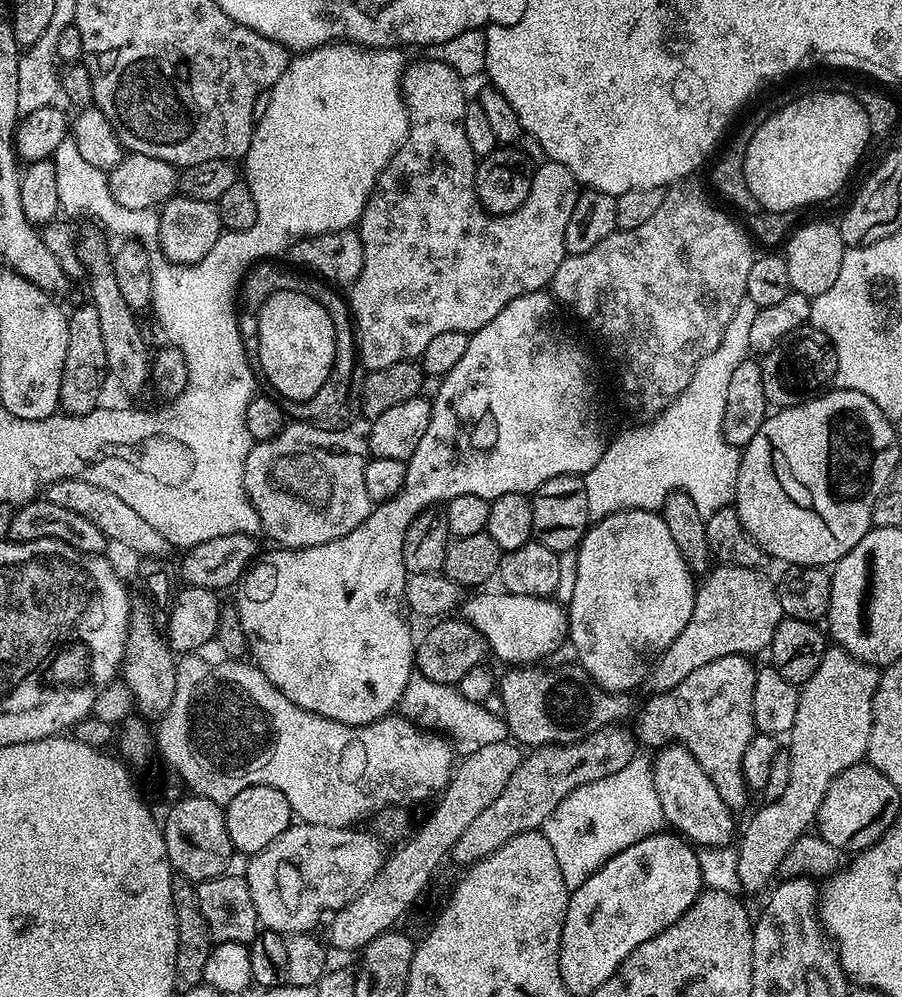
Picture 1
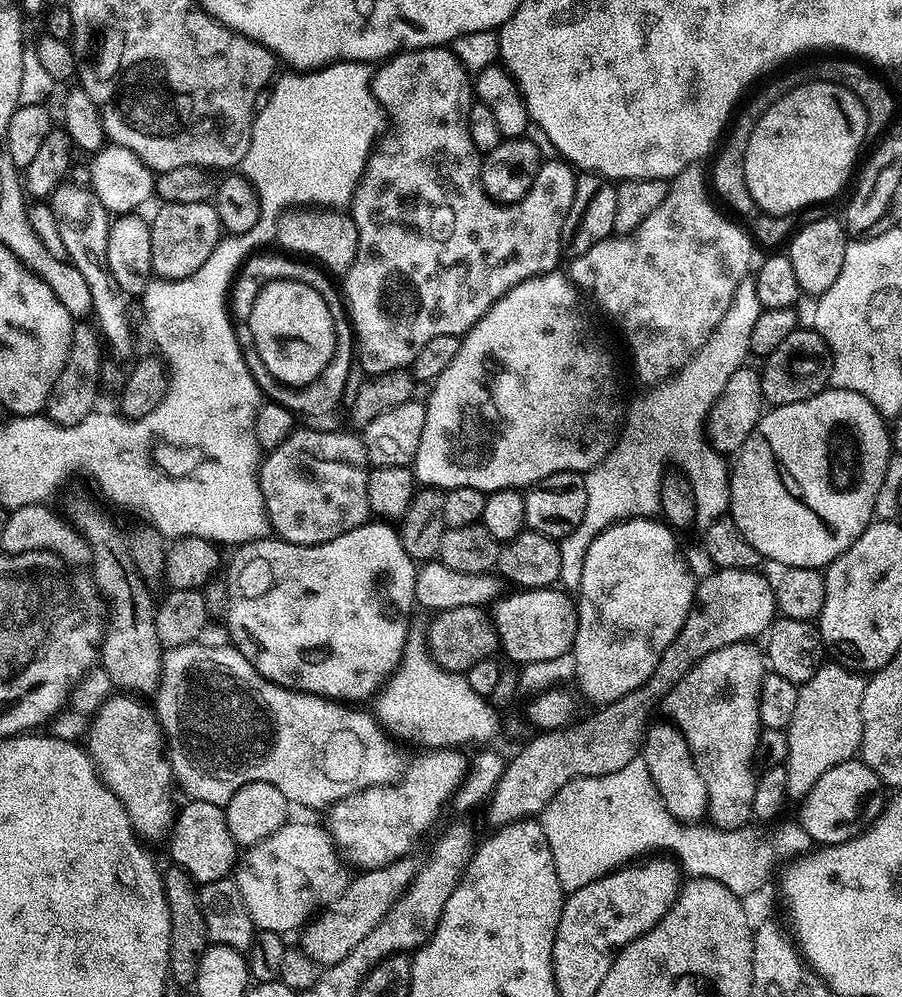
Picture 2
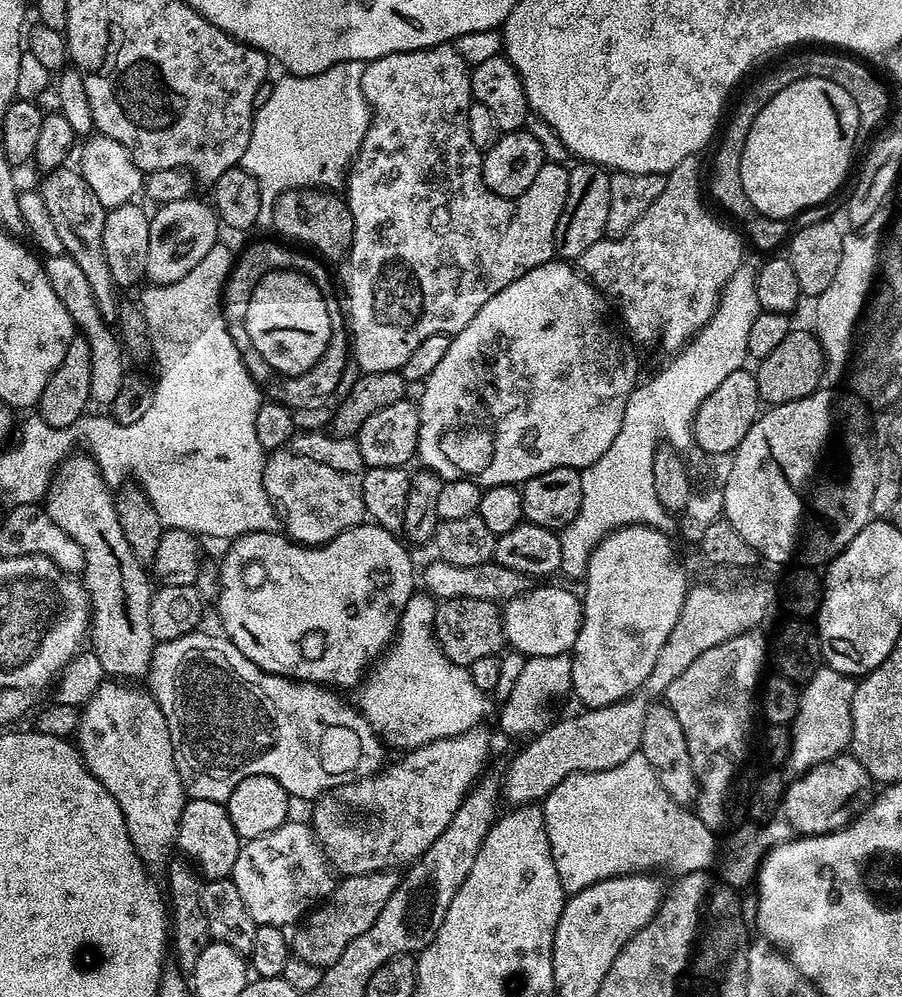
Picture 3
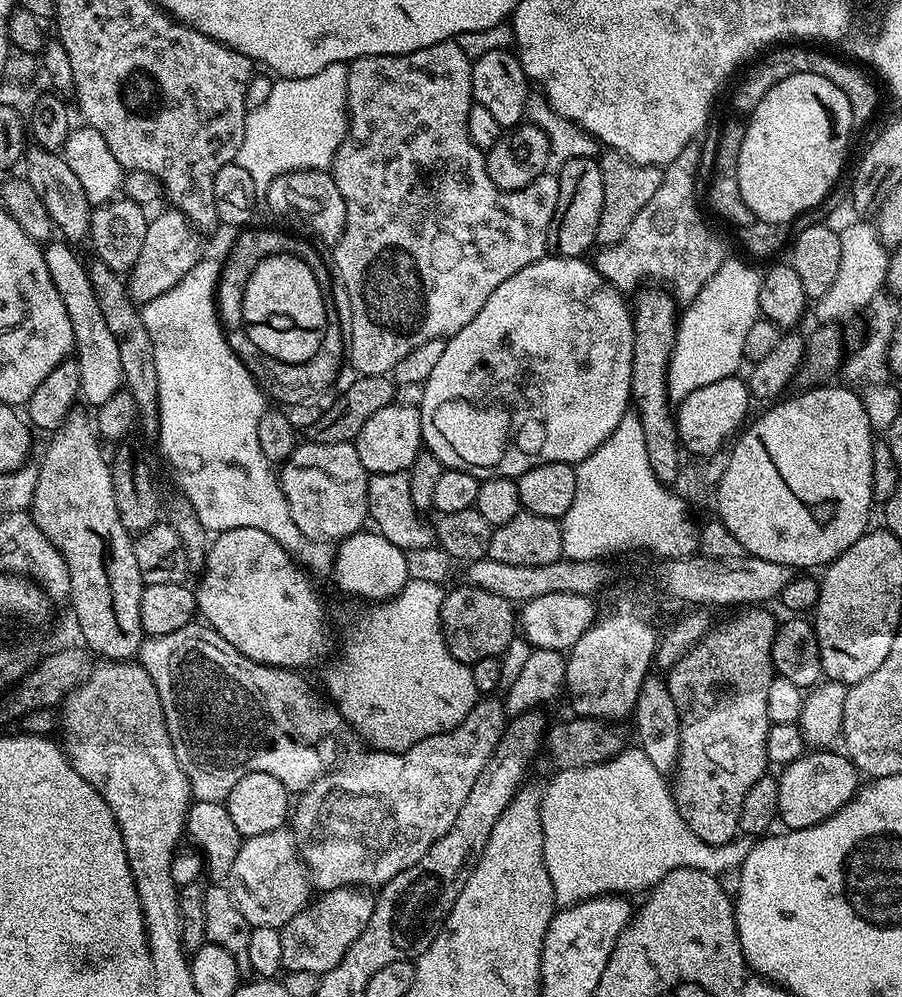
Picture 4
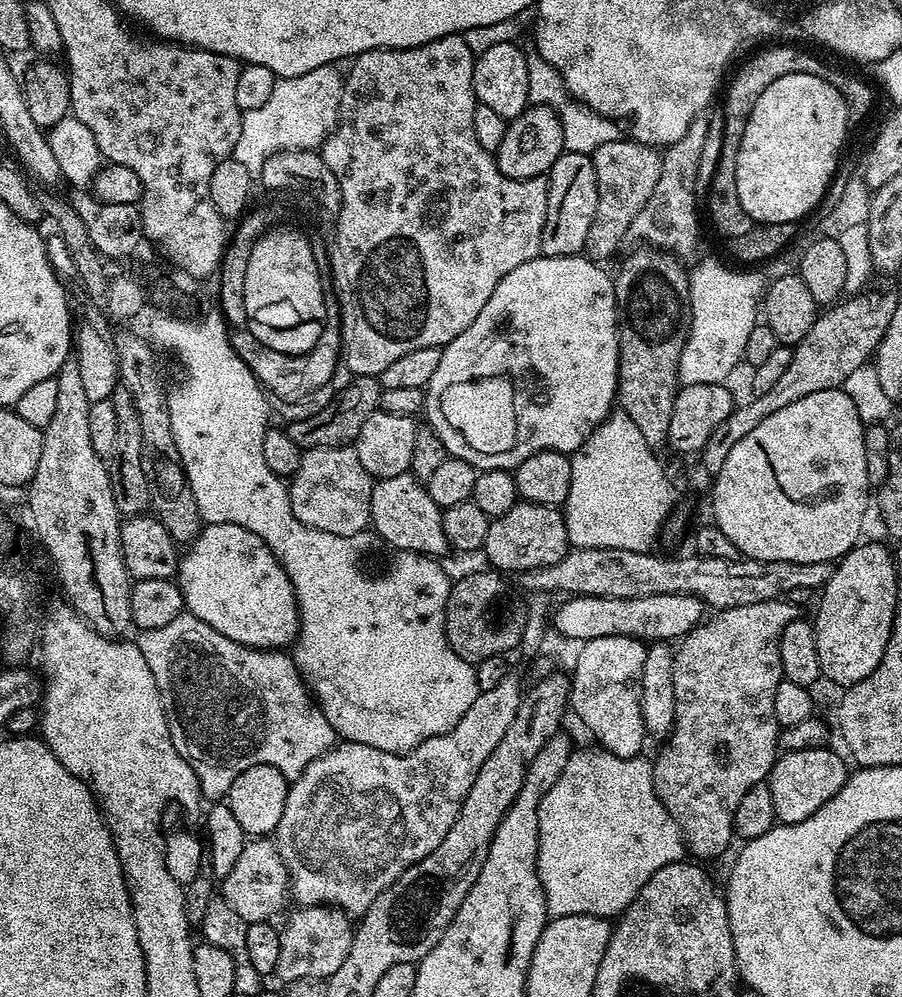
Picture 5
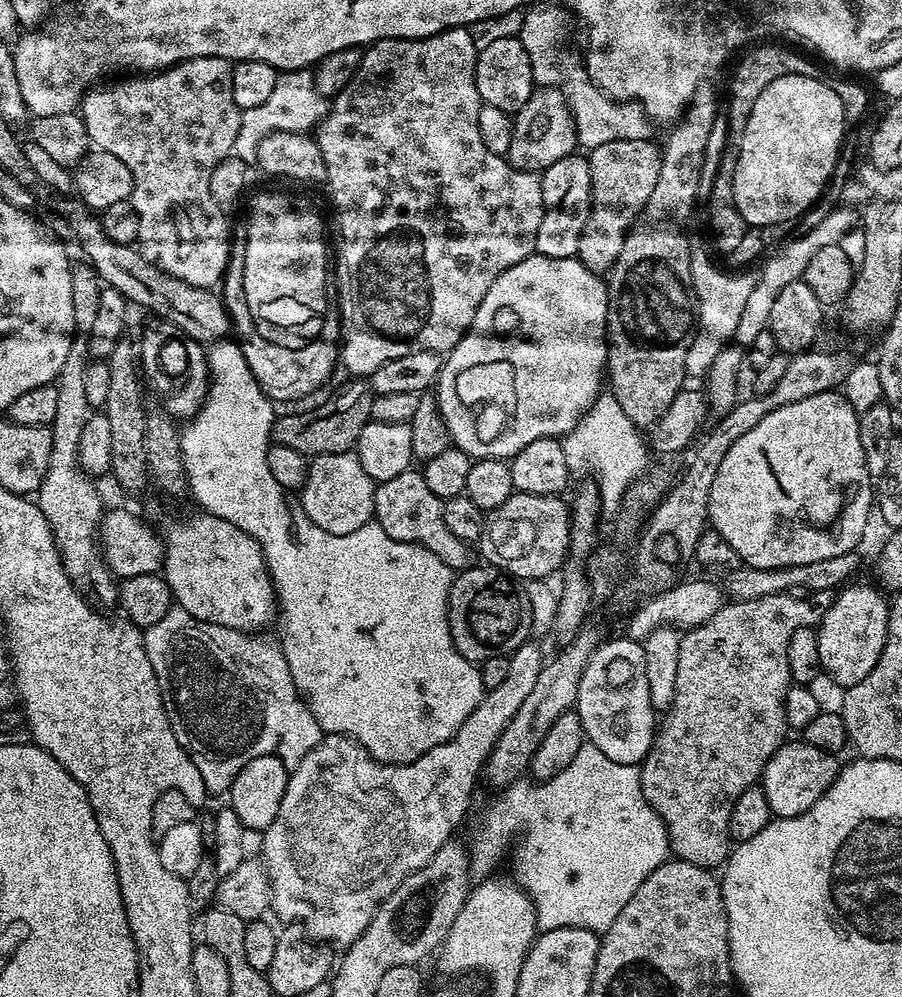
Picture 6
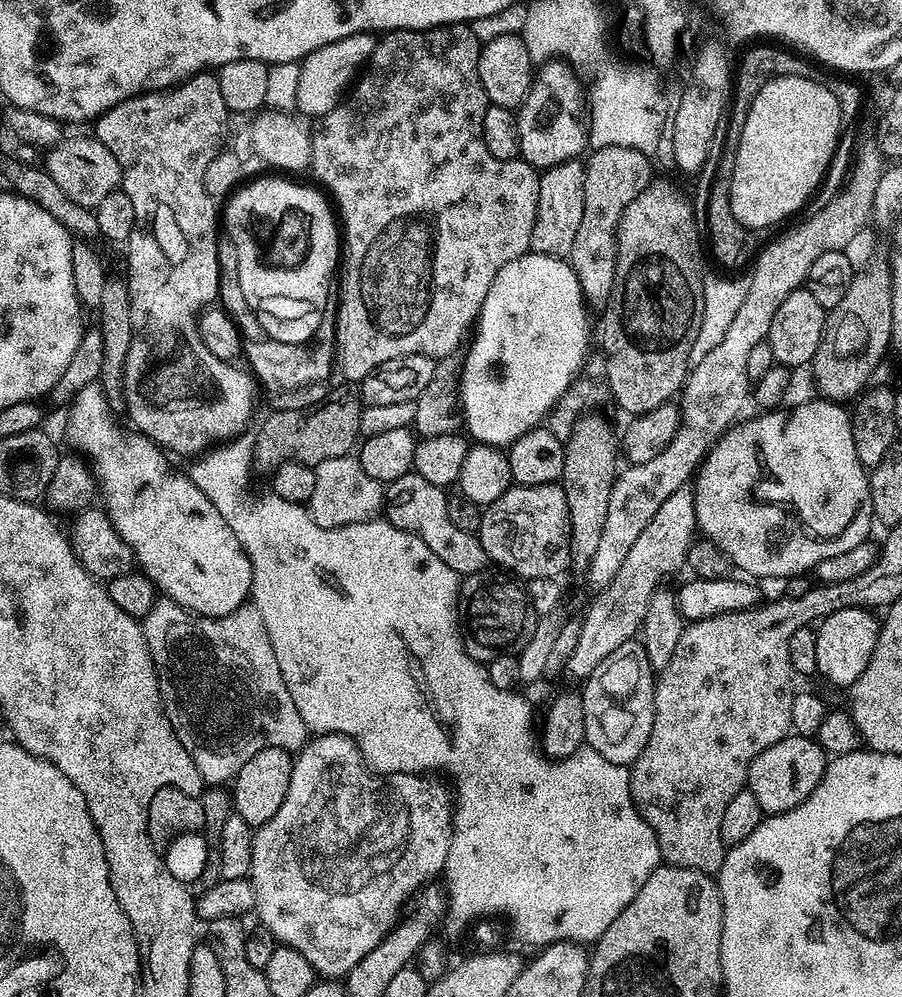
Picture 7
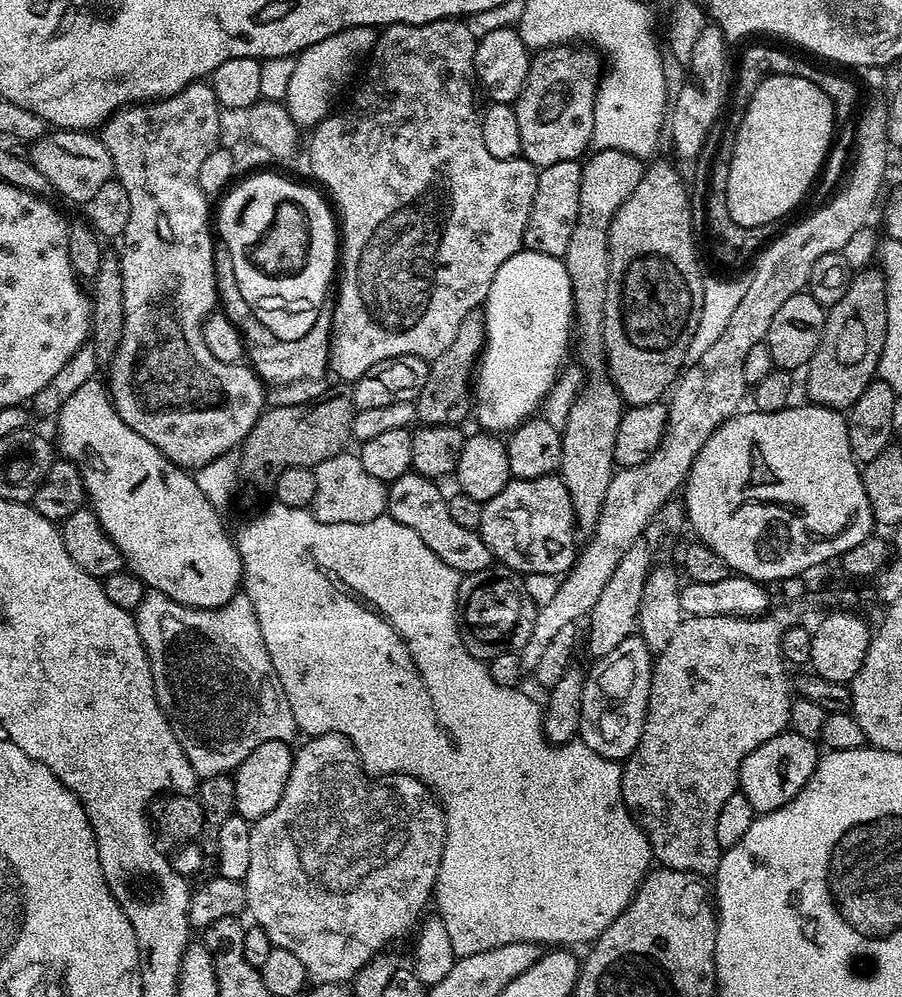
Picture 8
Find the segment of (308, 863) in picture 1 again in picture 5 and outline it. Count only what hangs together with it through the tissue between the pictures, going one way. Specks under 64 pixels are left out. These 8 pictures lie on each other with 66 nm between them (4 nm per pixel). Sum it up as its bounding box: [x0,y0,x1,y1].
[222,838,290,925]

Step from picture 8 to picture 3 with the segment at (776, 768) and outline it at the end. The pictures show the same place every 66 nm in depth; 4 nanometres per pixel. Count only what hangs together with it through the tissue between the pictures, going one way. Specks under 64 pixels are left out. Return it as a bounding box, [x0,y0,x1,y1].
[782,754,874,836]

